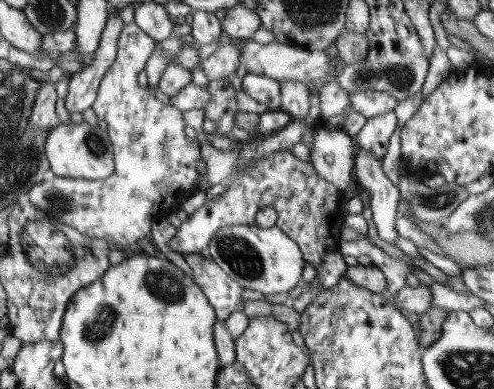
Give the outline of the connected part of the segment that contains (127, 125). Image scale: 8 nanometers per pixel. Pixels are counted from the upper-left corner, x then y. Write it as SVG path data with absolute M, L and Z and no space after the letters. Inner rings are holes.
M129 23L123 27L118 39L116 60L99 86L97 98L91 108L99 122L108 129L108 135L114 148L115 169L113 175L100 180L62 178L54 174L31 187L29 200L36 209L46 212L56 224L65 223L76 228L81 234L91 238L100 238L108 243L127 246L145 238L151 233L151 224L157 222L186 198L201 190L199 182L207 174L207 165L200 154L200 140L187 139L183 112L154 101L148 88L139 86L138 75L145 69L146 63L156 49L154 40L149 38L137 24Z

